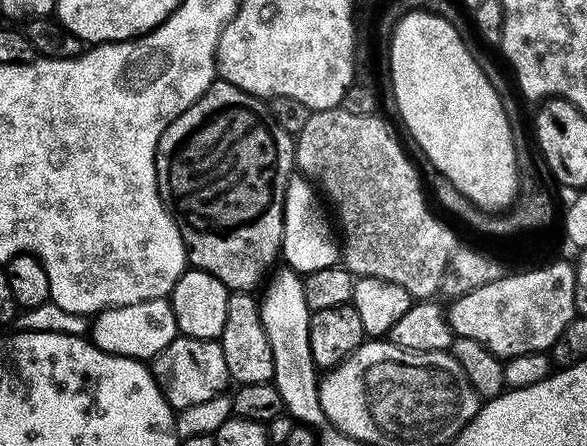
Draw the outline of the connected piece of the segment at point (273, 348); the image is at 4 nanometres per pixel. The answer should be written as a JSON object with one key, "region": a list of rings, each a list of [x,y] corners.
{"region":[[[287,266],[277,267],[263,285],[264,297],[261,295],[258,303],[262,314],[262,330],[266,330],[266,338],[270,338],[270,351],[274,354],[271,383],[281,395],[287,415],[313,430],[320,430],[320,427],[325,427],[326,421],[320,405],[318,369],[310,354],[310,313],[302,294],[303,285],[301,273]]]}

